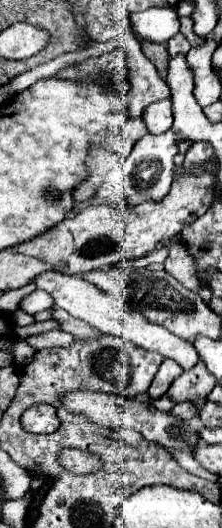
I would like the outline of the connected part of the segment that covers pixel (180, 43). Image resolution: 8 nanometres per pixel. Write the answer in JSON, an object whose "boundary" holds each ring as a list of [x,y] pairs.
{"boundary":[[[176,34],[176,36],[172,36],[172,38],[166,42],[166,48],[168,48],[170,58],[176,58],[178,54],[186,54],[186,52],[190,50],[190,44],[188,44],[188,40],[186,40],[182,34]]]}

